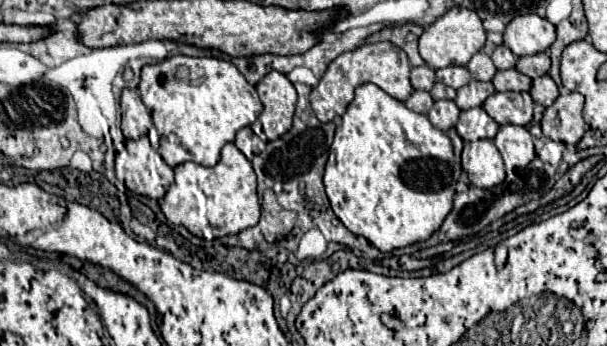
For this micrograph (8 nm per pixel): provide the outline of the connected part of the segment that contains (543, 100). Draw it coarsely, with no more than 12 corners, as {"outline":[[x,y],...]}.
{"outline":[[549,75],[537,77],[529,93],[537,105],[549,107],[559,95]]}

